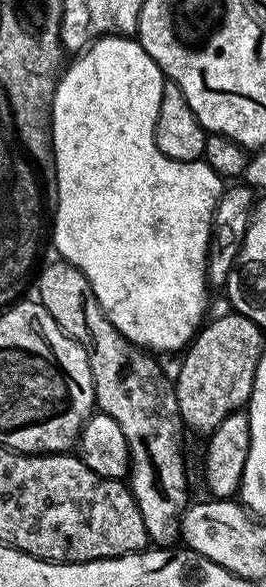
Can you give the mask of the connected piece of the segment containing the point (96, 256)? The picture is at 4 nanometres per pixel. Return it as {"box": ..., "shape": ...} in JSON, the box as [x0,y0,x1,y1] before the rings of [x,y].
{"box":[51,36,225,352],"shape":[[[108,36],[91,43],[71,67],[62,71],[59,83],[53,96],[51,109],[52,148],[55,150],[55,180],[53,189],[59,193],[59,203],[55,206],[55,246],[59,249],[58,257],[70,262],[86,276],[105,316],[128,338],[132,344],[148,352],[155,350],[179,350],[190,343],[204,325],[207,314],[207,249],[211,246],[211,221],[215,215],[215,205],[219,203],[219,195],[225,189],[224,179],[213,172],[206,162],[178,162],[169,160],[157,148],[155,143],[155,121],[161,104],[161,92],[165,75],[148,54],[145,48],[131,36]]]}

